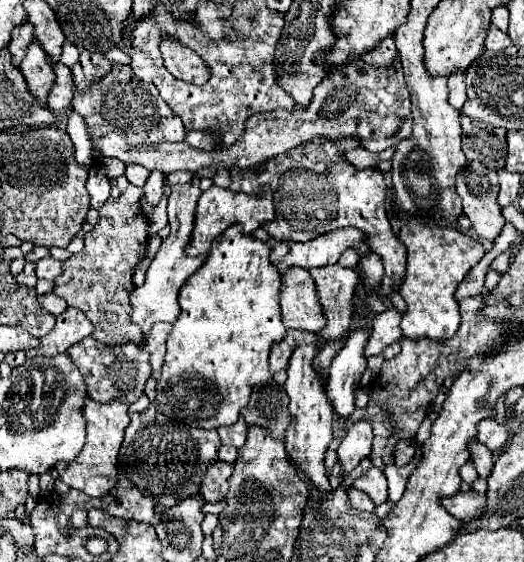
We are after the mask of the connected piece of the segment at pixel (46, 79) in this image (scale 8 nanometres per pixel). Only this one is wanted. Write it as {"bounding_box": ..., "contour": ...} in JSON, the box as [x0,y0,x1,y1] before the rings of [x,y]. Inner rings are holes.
{"bounding_box":[20,41,54,105],"contour":[[[38,41],[30,43],[26,57],[20,63],[20,69],[30,85],[30,91],[38,97],[42,105],[46,105],[50,87],[54,85],[54,63]]]}

